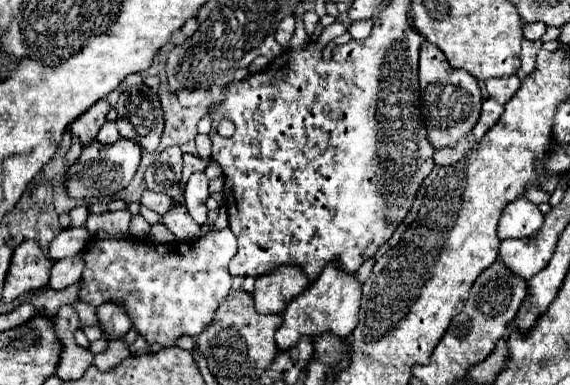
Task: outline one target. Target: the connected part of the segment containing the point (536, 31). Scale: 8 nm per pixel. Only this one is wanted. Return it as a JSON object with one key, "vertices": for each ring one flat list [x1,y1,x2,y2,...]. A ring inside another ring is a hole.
{"vertices":[[524,23,524,39,538,41,546,31,544,23]]}

